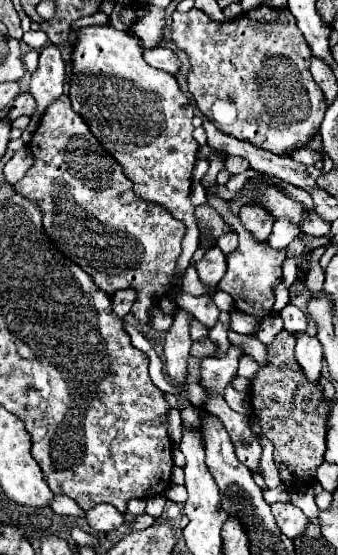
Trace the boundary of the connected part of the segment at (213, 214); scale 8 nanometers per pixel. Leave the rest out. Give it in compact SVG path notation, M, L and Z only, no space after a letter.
M202 204L196 208L196 220L200 226L200 234L208 230L214 238L220 238L222 234L232 232L232 228L222 220L222 216L210 204Z

